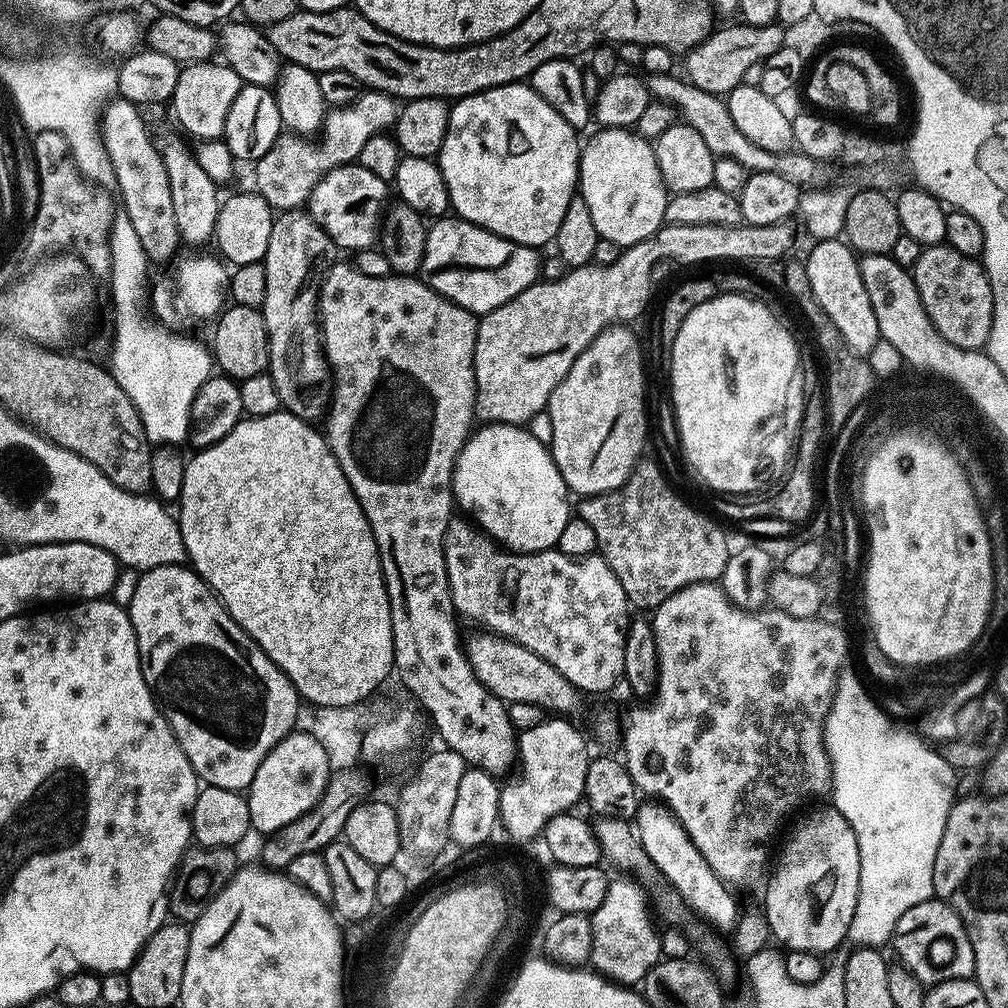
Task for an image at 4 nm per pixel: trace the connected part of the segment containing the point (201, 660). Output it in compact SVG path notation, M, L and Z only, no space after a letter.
M167 564L166 566L158 566L157 568L141 571L134 586L134 598L130 598L126 611L132 623L136 641L138 642L142 674L146 678L149 690L152 691L153 698L160 705L160 712L168 720L172 733L175 734L176 740L182 746L182 750L186 754L190 766L196 771L197 777L205 785L213 788L225 788L235 792L251 788L254 774L258 770L258 766L266 758L268 751L283 736L287 736L296 727L296 715L302 705L302 697L290 682L290 678L253 642L246 634L246 630L242 630L242 626L238 626L238 622L234 622L234 618L224 608L224 605L221 604L216 593L209 588L206 581L191 567Z

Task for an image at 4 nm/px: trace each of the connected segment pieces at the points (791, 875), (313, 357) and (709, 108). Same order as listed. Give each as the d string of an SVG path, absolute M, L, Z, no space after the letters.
M827 806L806 815L787 838L778 858L774 874L766 888L764 917L771 935L791 951L830 954L847 939L848 926L857 908L861 878L861 856L857 835L844 815Z
M296 210L275 217L273 230L270 232L269 246L263 258L266 270L266 298L263 313L268 335L267 375L272 377L278 390L283 411L293 412L299 420L307 422L323 421L334 397L334 369L329 363L325 351L325 340L322 331L322 317L318 311L318 280L312 277L312 267L324 256L324 244L329 238L311 217Z
M676 74L651 77L647 86L653 97L672 104L682 117L683 123L689 124L691 128L698 130L698 134L702 134L702 139L706 146L710 146L713 156L732 157L735 161L742 162L749 173L774 172L781 167L781 157L777 153L754 146L754 142L750 142L750 138L746 138L746 134L742 134L742 130L734 126L734 118L730 118L727 103L717 93L695 88L687 79L679 80Z

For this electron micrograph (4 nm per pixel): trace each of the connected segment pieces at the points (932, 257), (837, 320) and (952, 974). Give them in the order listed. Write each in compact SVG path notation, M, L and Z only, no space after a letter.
M945 242L927 245L910 271L912 281L916 283L916 289L922 298L922 306L941 338L965 350L983 349L990 338L994 318L994 294L983 263L977 257L958 254L958 250L954 250Z
M817 239L803 261L814 298L822 306L824 315L842 334L854 352L867 354L874 342L881 340L878 318L874 318L874 306L870 306L870 294L866 294L866 282L862 282L857 253L843 239Z
M938 899L918 902L918 906L910 906L902 918L898 918L898 926L894 933L894 945L899 961L908 967L912 973L920 979L921 984L931 986L941 984L947 980L966 980L975 973L976 963L974 962L974 950L970 946L970 938L964 929L964 923L960 916L945 901Z

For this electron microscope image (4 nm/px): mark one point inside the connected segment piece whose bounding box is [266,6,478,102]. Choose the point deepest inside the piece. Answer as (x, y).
(344, 40)

